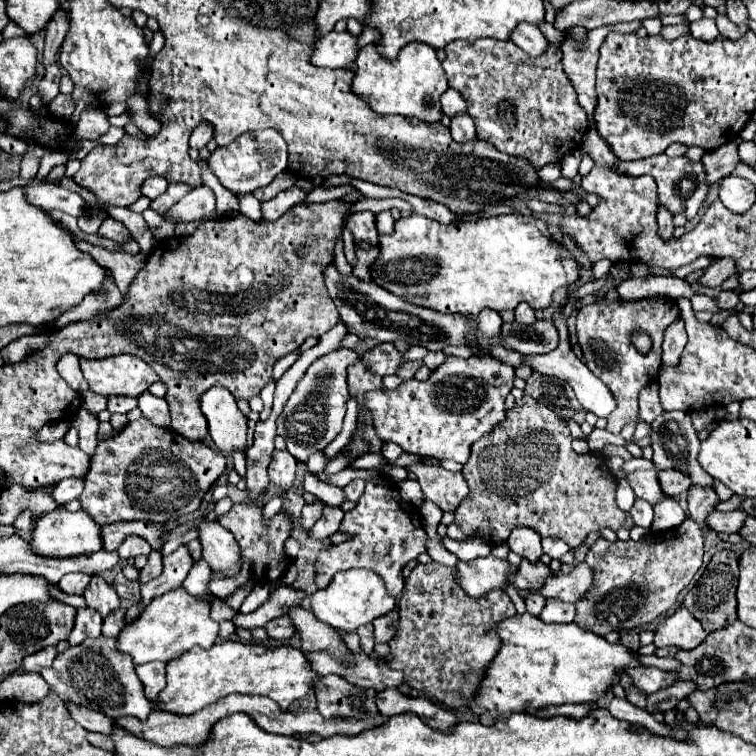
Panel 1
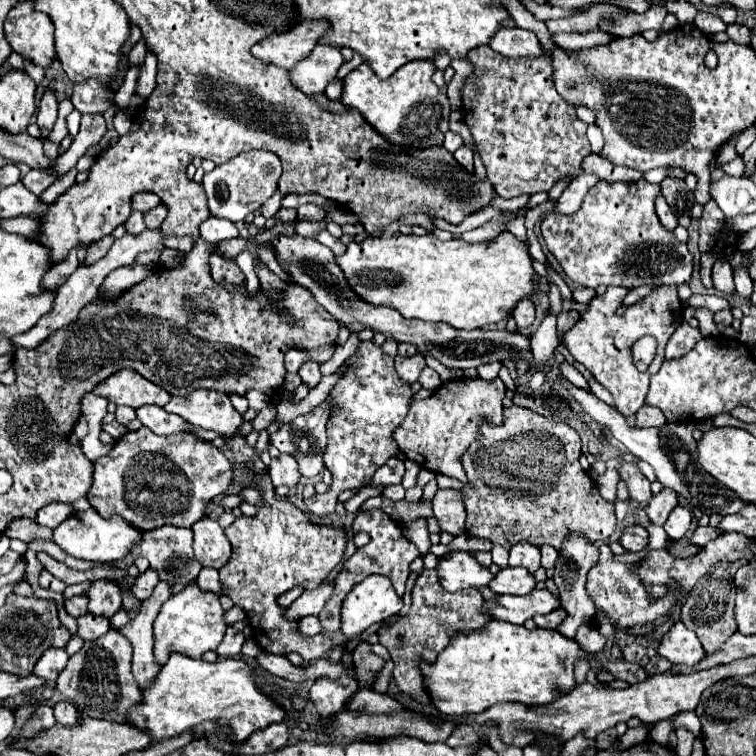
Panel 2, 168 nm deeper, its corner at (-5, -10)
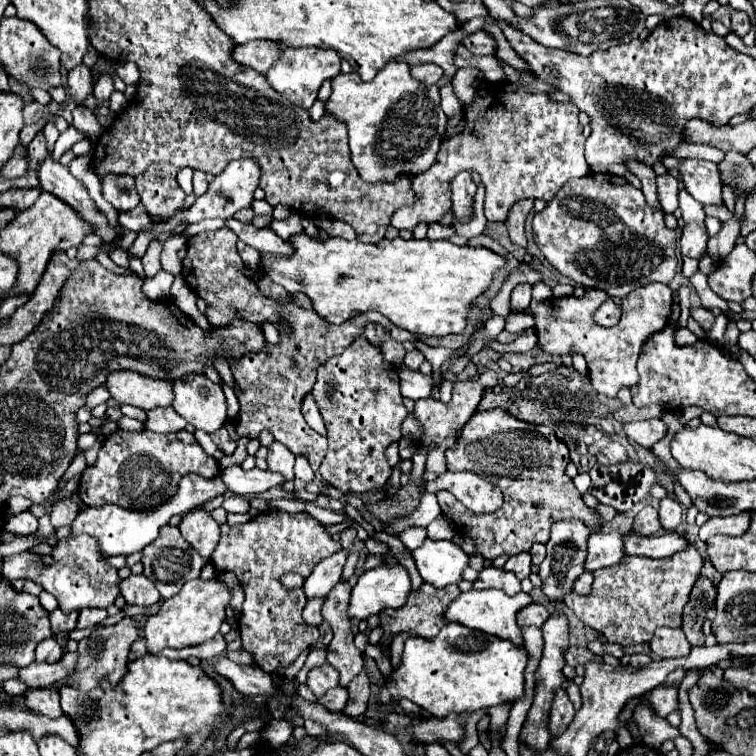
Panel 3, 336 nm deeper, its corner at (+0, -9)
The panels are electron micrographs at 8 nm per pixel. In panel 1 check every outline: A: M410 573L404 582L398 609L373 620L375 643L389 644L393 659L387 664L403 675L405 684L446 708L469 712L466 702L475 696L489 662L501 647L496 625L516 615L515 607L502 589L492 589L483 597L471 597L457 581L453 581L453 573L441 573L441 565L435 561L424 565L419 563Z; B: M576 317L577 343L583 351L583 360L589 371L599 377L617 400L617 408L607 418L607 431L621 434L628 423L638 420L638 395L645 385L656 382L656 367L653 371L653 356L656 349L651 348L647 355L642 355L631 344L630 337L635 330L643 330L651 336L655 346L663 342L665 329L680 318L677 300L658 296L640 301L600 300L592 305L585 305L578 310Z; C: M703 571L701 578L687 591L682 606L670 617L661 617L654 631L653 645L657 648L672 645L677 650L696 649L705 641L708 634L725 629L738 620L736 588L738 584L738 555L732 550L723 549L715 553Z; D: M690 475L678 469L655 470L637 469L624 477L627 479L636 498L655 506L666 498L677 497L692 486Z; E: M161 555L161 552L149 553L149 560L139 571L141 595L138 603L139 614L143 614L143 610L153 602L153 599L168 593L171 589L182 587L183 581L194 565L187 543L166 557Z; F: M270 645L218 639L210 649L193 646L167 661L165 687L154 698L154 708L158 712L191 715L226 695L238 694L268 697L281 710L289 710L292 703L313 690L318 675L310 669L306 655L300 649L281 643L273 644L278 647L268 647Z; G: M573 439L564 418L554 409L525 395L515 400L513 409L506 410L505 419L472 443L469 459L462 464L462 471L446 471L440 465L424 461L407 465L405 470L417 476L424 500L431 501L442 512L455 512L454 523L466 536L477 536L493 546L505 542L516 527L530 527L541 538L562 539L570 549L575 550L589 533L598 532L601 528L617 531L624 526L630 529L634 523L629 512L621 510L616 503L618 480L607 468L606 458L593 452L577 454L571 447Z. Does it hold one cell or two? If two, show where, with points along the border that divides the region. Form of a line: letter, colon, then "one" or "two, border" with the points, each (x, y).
A: two, border (397, 610), (398, 622), (396, 630), (388, 642)
B: one
C: two, border (681, 606), (684, 606), (692, 614), (707, 634)
D: two, border (658, 471), (657, 484), (666, 497)
E: two, border (162, 557), (160, 572), (152, 579), (140, 584)
F: one
G: two, border (460, 471), (468, 491), (455, 512)

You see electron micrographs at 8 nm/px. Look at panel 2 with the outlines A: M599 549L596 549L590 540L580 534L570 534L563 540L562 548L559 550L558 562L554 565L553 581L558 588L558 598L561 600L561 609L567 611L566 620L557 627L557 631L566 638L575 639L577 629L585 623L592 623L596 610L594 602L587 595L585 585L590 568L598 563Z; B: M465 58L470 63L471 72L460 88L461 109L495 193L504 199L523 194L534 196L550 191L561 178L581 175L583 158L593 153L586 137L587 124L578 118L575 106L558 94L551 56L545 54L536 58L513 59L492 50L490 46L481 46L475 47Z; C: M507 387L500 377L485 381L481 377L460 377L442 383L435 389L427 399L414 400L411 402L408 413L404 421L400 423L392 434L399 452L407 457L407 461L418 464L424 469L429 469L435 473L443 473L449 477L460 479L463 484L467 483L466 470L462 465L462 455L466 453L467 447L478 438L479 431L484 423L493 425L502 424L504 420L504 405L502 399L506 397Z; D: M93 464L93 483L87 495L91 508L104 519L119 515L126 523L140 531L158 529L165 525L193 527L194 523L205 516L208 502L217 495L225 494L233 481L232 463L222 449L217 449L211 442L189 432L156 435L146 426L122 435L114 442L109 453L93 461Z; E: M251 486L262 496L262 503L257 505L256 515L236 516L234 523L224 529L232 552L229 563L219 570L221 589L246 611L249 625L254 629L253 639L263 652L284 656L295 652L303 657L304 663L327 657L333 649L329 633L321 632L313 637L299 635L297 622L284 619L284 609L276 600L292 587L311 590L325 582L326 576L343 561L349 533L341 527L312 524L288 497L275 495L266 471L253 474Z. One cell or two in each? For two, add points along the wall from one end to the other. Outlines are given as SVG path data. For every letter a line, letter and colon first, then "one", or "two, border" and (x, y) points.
A: one
B: one
C: one
D: one
E: one

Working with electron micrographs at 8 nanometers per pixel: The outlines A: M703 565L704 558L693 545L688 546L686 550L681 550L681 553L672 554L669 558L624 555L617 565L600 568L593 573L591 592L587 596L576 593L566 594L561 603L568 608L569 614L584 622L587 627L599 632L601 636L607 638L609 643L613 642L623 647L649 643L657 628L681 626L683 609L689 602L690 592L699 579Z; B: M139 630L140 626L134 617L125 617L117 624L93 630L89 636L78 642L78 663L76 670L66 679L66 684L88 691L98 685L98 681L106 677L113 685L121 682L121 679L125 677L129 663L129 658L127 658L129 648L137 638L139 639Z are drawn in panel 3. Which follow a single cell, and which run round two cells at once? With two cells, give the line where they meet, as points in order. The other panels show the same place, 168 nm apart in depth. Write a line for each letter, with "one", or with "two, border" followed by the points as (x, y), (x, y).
A: one
B: one

